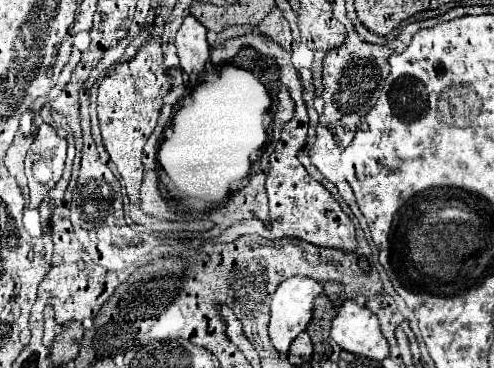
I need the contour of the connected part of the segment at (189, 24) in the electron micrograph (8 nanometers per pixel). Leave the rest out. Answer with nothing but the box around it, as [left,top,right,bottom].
[175,16,209,74]

